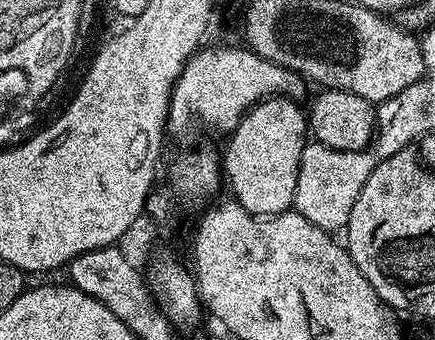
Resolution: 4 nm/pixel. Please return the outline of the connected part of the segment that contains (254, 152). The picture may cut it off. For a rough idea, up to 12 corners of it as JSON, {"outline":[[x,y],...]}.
{"outline":[[263,99],[223,150],[252,215],[293,207],[307,142],[302,104]]}

